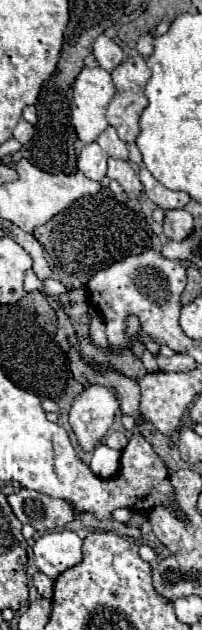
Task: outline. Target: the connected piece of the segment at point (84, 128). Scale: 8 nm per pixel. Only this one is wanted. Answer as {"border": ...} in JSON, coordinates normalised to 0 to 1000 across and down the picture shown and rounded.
{"border":[[[411,108],[361,133],[361,165],[351,165],[351,197],[371,200],[381,219],[411,229],[450,229],[480,222],[480,216],[540,200],[520,187],[530,165],[569,152],[569,133],[550,127],[550,117],[510,108]]]}

